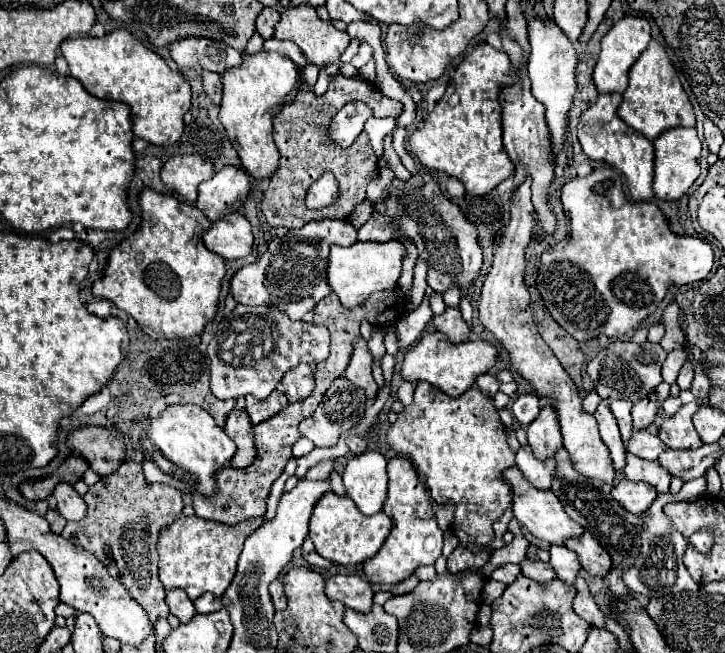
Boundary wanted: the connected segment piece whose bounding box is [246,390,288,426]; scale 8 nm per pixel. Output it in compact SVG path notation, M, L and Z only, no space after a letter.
M274 390L266 400L254 400L254 396L246 398L246 412L248 412L254 426L272 418L274 414L278 414L284 406L288 406L288 400L278 390Z

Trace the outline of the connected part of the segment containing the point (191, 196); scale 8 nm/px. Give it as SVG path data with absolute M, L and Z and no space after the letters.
M192 154L192 156L172 156L162 166L162 182L176 190L184 200L194 202L198 184L214 176L214 166L210 160Z

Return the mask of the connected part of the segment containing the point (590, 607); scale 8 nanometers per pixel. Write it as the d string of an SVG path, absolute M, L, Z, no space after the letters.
M576 578L576 598L574 598L574 612L584 618L590 626L596 626L596 628L604 628L604 614L598 610L592 594L588 592L588 584L584 582L584 578Z

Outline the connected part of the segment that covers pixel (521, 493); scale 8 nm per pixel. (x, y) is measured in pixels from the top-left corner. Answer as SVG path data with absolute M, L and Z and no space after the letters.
M512 466L512 468L506 468L502 472L504 480L512 484L512 492L514 492L514 500L512 500L512 510L514 510L514 516L540 540L546 540L550 544L558 544L562 546L568 538L576 538L576 536L582 536L584 534L584 528L570 520L570 516L566 516L564 512L564 506L562 502L554 496L554 492L542 492L534 486L530 486L530 482L522 476L520 468L518 466Z

